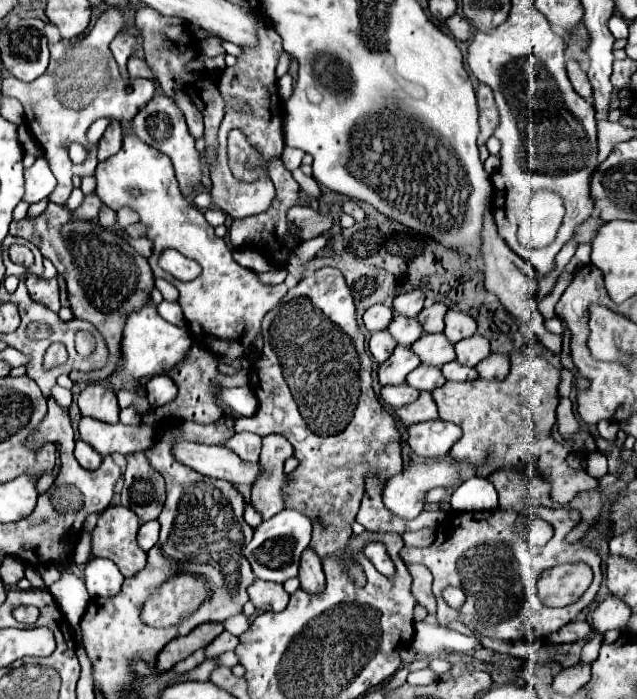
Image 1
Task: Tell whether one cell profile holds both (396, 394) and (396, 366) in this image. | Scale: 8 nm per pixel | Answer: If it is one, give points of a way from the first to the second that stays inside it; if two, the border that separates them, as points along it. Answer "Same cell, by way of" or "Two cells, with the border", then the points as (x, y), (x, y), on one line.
Two cells, with the border (382, 386), (400, 385), (401, 383), (406, 382)

